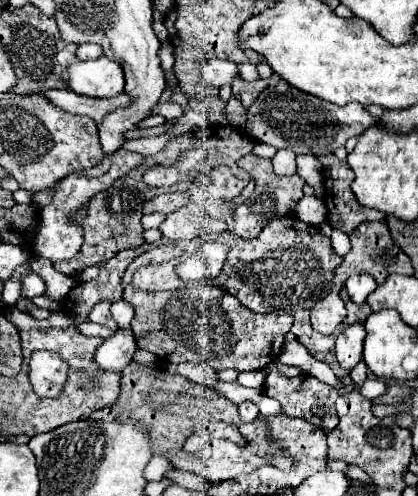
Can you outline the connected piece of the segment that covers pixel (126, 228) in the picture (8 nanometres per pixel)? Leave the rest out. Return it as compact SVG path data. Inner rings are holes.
M144 164L138 166L136 170L128 172L124 178L118 178L108 190L96 194L90 200L90 204L86 208L86 218L82 222L84 244L82 244L80 252L76 254L76 258L72 258L68 262L62 262L62 264L54 264L54 268L58 272L72 276L72 274L84 270L86 266L94 266L98 262L110 260L120 250L138 248L140 244L144 244L144 238L142 238L144 228L140 224L144 202L152 200L154 196L158 196L162 192L174 192L174 186L172 188L150 188L150 186L144 186L142 174L144 174Z

